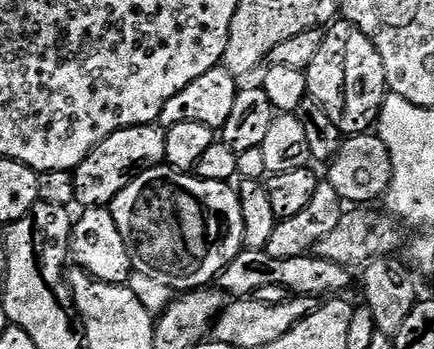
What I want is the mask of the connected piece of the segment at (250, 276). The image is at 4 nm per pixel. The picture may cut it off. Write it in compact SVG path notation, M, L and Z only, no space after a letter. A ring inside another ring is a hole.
M244 249L225 267L217 278L218 288L231 299L247 299L261 287L283 285L288 294L301 297L327 299L332 295L343 295L351 285L352 270L345 265L338 265L329 259L321 259L314 255L298 257L297 259L273 259L266 249Z

